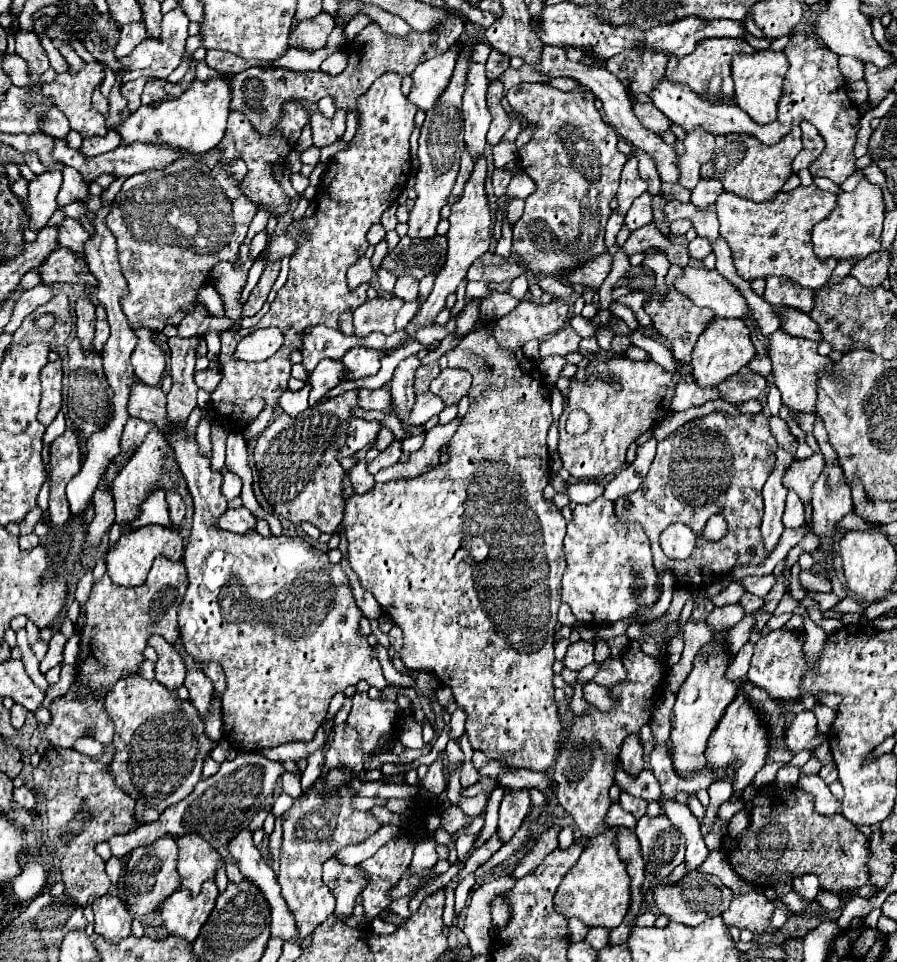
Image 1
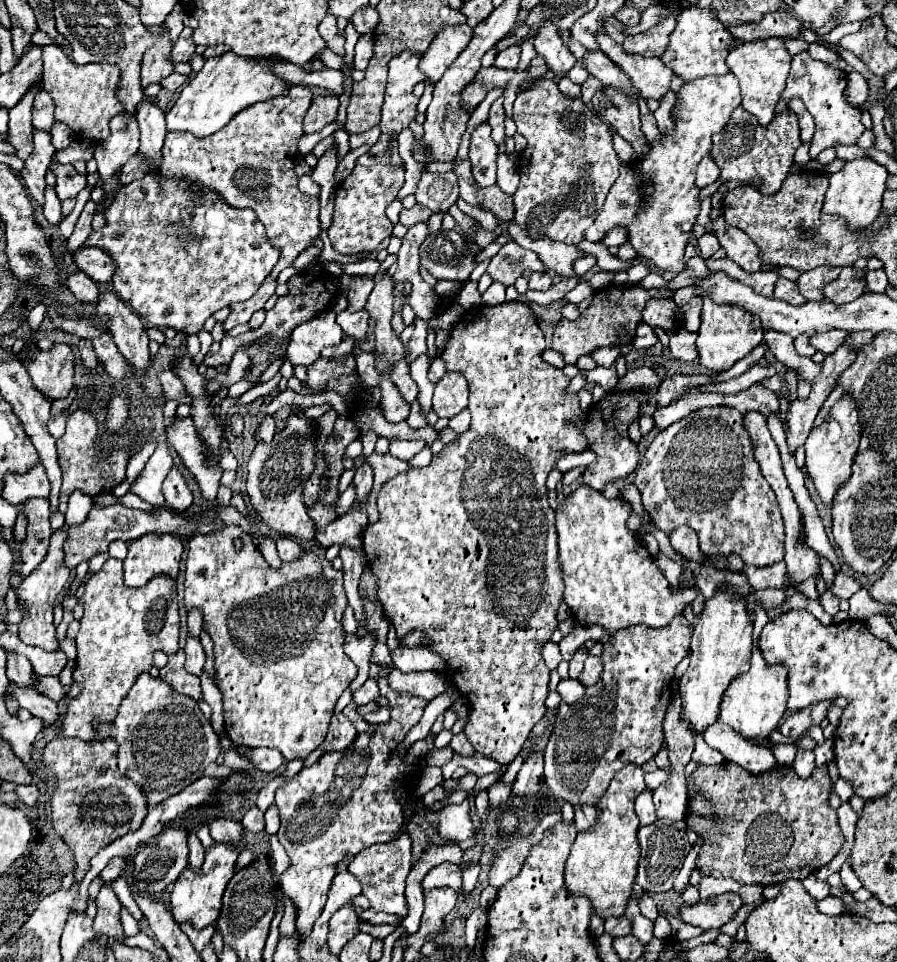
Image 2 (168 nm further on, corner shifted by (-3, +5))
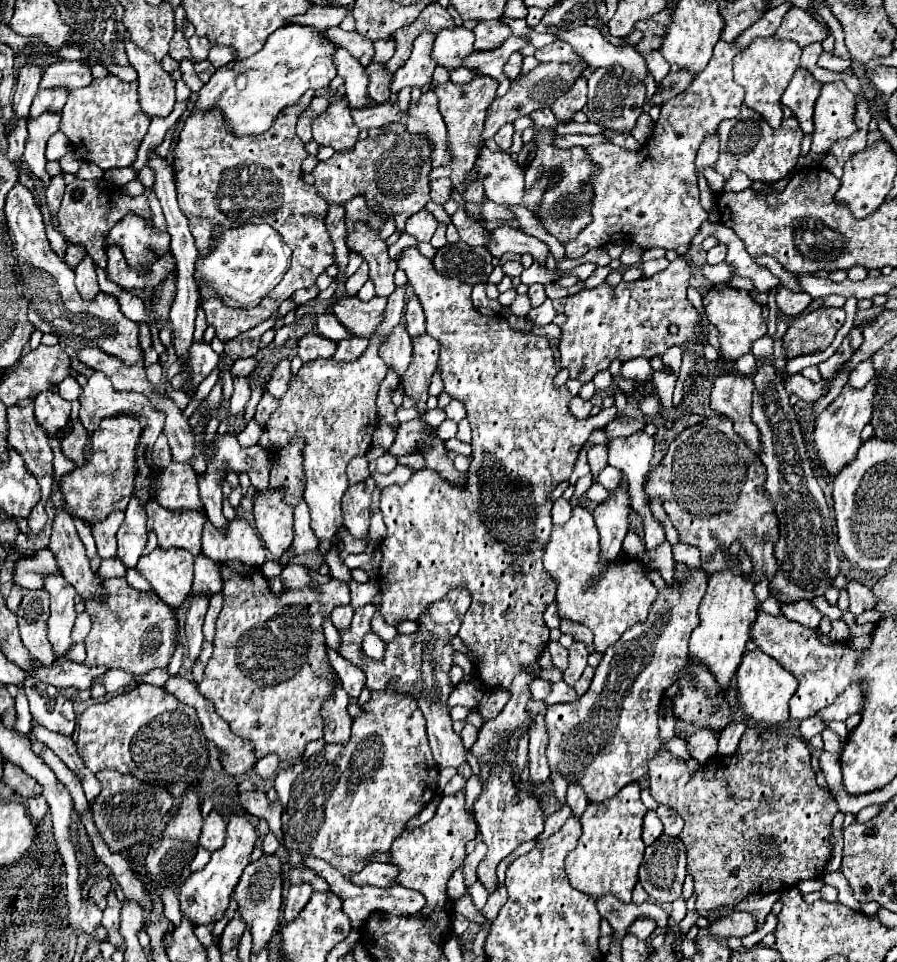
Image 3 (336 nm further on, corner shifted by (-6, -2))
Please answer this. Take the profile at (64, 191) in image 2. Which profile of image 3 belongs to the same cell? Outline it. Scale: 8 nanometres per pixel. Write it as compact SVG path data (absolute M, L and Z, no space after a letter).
M102 178L102 186L100 186L100 180L74 180L72 184L66 186L66 192L58 210L58 224L62 234L72 244L82 244L86 252L92 256L92 260L102 270L106 270L106 232L110 232L110 228L114 228L114 224L118 224L118 220L122 220L122 216L126 216L128 212L134 212L136 216L144 216L146 224L152 226L152 212L150 212L146 194L132 198L124 194L120 186L114 186L104 178Z

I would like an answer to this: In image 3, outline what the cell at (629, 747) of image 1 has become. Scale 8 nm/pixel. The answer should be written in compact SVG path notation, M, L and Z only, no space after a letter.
M638 782L628 784L618 796L612 796L602 804L588 804L580 818L584 832L576 848L566 856L566 874L576 890L594 898L614 894L622 902L630 902L646 848L642 842L642 818L646 812L648 810L640 800Z

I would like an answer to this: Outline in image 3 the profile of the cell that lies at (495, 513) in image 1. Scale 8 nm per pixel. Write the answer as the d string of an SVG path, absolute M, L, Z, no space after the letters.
M408 248L402 254L398 268L406 272L410 286L422 302L426 332L440 342L438 372L444 382L444 392L464 404L466 418L472 426L470 444L474 452L470 456L472 464L464 488L454 488L434 470L426 468L414 472L406 484L394 484L382 490L380 510L388 534L382 540L382 566L378 572L380 592L384 596L380 612L388 624L396 626L396 620L418 620L430 602L442 598L456 586L470 590L472 604L462 620L460 640L474 652L478 678L486 686L500 686L512 692L506 708L494 720L484 722L478 732L478 740L472 746L472 754L490 764L494 754L502 752L502 740L508 732L530 724L526 702L532 698L528 684L534 676L522 672L520 666L540 668L538 656L548 644L550 630L544 626L542 614L556 596L554 580L550 580L550 574L542 566L542 546L550 538L552 530L550 492L556 484L570 478L586 438L610 422L612 408L602 410L598 418L576 420L568 410L572 394L566 386L554 388L552 384L558 370L554 366L548 338L514 330L504 316L482 316L476 312L470 298L472 286L436 272L432 262L416 248Z

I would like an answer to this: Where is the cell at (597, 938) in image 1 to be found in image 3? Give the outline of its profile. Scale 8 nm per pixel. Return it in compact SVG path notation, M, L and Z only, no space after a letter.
M638 918L638 920L634 920L634 922L630 924L628 934L634 934L634 936L638 936L640 940L646 940L656 928L658 928L658 926L656 926L654 920L650 920L650 918Z

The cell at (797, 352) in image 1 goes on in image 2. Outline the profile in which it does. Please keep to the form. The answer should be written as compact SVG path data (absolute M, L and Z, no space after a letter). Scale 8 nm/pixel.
M795 337L793 345L795 345L797 353L801 353L803 357L813 357L813 353L815 353L815 347L809 343L809 337Z

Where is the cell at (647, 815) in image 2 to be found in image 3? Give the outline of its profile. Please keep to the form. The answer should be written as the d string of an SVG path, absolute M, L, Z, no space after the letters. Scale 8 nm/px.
M650 810L644 816L644 834L642 834L642 840L644 840L646 846L650 846L650 844L654 844L654 840L660 838L660 834L662 834L662 822L658 820L656 812Z

